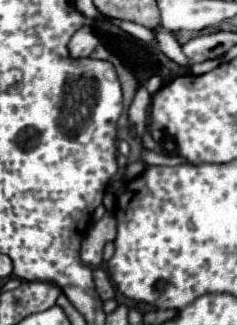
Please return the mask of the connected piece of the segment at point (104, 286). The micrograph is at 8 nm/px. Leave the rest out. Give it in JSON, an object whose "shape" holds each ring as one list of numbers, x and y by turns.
{"shape":[[103,268,93,270,93,280,95,280,95,290,101,296,101,300,109,300,115,296,115,288,113,288,113,284]]}

